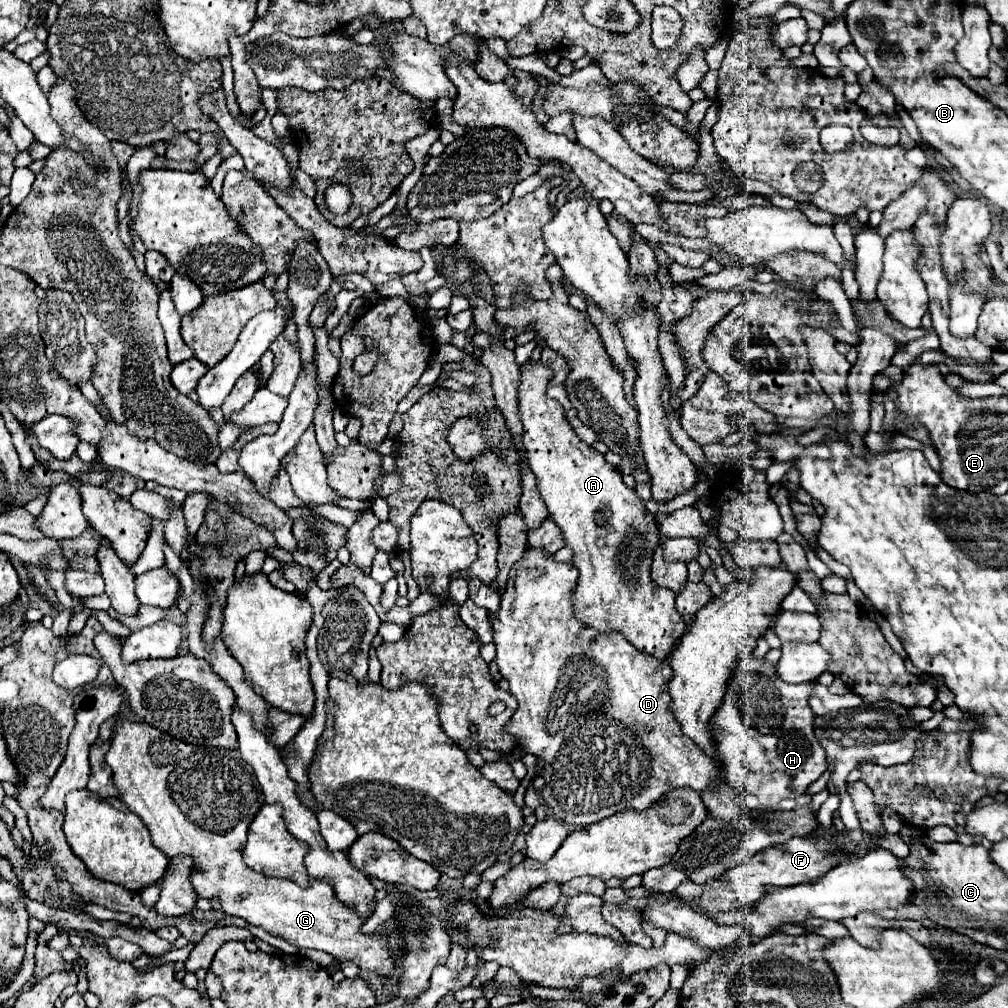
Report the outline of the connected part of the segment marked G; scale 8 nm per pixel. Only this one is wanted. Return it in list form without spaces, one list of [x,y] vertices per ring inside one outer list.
[[[117,720],[115,730],[117,734],[107,752],[107,764],[113,770],[113,782],[119,788],[121,800],[127,804],[129,810],[143,818],[151,832],[153,844],[169,858],[177,854],[193,856],[195,870],[191,874],[191,882],[199,896],[219,898],[221,910],[225,914],[243,918],[253,926],[261,926],[269,934],[281,936],[297,948],[323,950],[337,960],[353,960],[357,966],[377,970],[381,976],[391,974],[387,944],[381,944],[379,940],[375,942],[373,936],[359,934],[363,920],[335,898],[335,892],[327,882],[315,880],[309,888],[299,888],[291,880],[269,878],[253,872],[249,866],[243,864],[241,856],[247,840],[247,830],[259,808],[265,804],[265,796],[259,784],[255,784],[255,774],[251,772],[251,766],[239,756],[237,750],[195,748],[173,736],[167,736],[165,732],[149,724],[129,720]]]

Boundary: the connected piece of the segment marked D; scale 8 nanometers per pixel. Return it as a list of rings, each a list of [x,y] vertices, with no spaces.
[[[527,546],[523,560],[519,560],[513,566],[513,572],[509,576],[509,582],[505,586],[505,590],[501,592],[501,606],[497,612],[491,614],[491,624],[493,624],[493,640],[497,646],[497,656],[495,656],[495,664],[499,666],[499,672],[503,674],[503,678],[509,680],[509,692],[517,698],[519,708],[513,714],[513,718],[507,724],[507,732],[511,732],[513,736],[519,738],[519,744],[531,752],[537,754],[539,758],[545,760],[545,788],[541,792],[545,804],[553,810],[555,818],[565,820],[569,824],[575,826],[589,826],[593,822],[599,822],[615,812],[623,812],[623,808],[635,808],[637,812],[647,810],[651,804],[655,804],[657,800],[661,800],[667,792],[675,790],[675,788],[691,788],[695,792],[701,794],[703,804],[709,810],[709,816],[717,818],[717,820],[737,820],[741,816],[745,816],[745,808],[743,808],[743,798],[739,792],[735,792],[729,784],[725,784],[725,780],[721,778],[721,770],[715,764],[715,760],[711,756],[707,756],[703,752],[703,748],[699,748],[689,736],[685,736],[679,728],[679,722],[675,720],[675,714],[671,712],[671,696],[669,696],[669,680],[673,676],[673,670],[669,664],[655,660],[653,656],[647,656],[643,652],[639,652],[627,638],[623,638],[623,634],[619,632],[595,632],[595,628],[587,628],[587,624],[583,624],[581,620],[575,618],[573,614],[573,590],[577,584],[577,568],[571,562],[557,562],[553,558],[553,554],[545,554],[545,550],[541,548],[531,548]]]

